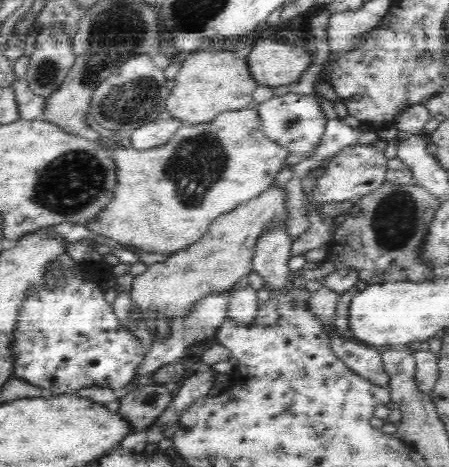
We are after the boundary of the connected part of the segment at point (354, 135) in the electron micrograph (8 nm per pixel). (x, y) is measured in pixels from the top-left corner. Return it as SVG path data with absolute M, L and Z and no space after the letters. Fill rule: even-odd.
M329 119L325 125L321 142L316 151L308 158L303 159L292 167L292 173L299 178L304 177L310 171L316 171L320 167L320 162L326 158L334 157L348 145L379 145L380 137L376 131L362 131L360 128L352 128L340 119Z

